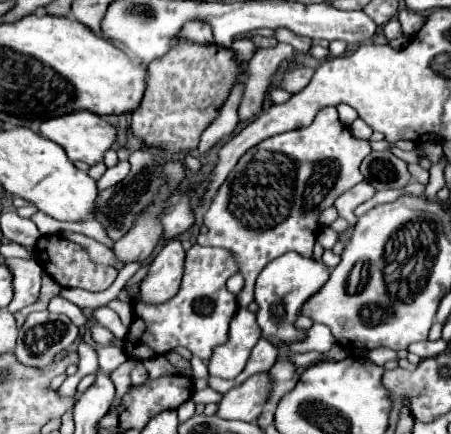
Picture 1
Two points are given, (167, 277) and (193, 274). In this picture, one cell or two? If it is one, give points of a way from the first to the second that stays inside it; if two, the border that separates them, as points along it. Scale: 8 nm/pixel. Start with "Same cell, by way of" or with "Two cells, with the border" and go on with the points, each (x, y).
Two cells, with the border (141, 283), (140, 295), (146, 303), (164, 303), (165, 300), (172, 298), (173, 294), (176, 294), (180, 288), (185, 251)

